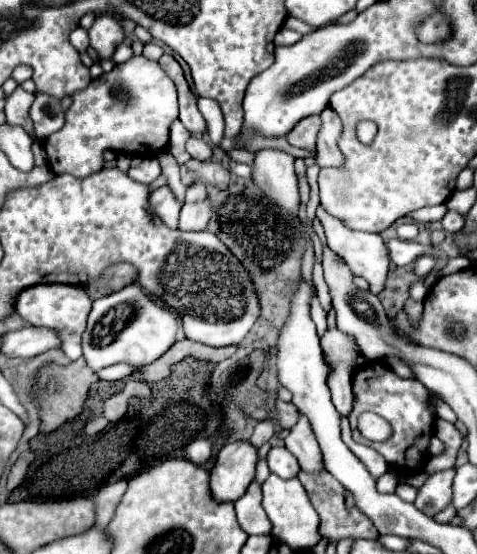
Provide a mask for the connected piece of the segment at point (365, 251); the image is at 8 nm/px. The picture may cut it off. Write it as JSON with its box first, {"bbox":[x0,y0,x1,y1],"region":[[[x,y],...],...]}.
{"bbox":[317,205,389,293],"region":[[[321,205],[317,207],[317,219],[321,221],[323,229],[325,229],[325,237],[327,237],[327,247],[337,251],[337,255],[341,255],[345,259],[345,263],[349,263],[353,275],[359,275],[363,279],[369,281],[371,293],[381,293],[385,279],[387,279],[387,271],[389,271],[389,249],[385,245],[385,241],[377,235],[377,233],[367,233],[367,231],[353,231],[349,229],[341,219],[329,215]]]}

